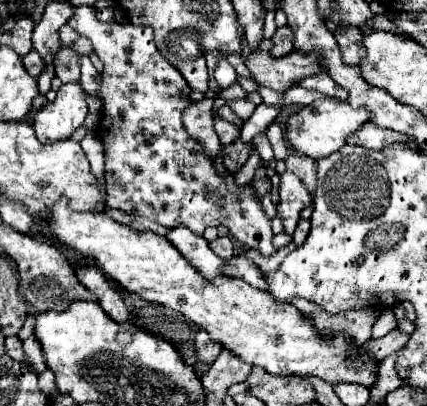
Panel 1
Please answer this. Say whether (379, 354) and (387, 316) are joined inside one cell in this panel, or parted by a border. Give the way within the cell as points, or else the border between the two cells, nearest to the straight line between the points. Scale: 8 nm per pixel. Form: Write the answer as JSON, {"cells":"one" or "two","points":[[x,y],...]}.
{"cells":"two","points":[[372,339],[383,338],[388,332],[398,327]]}

